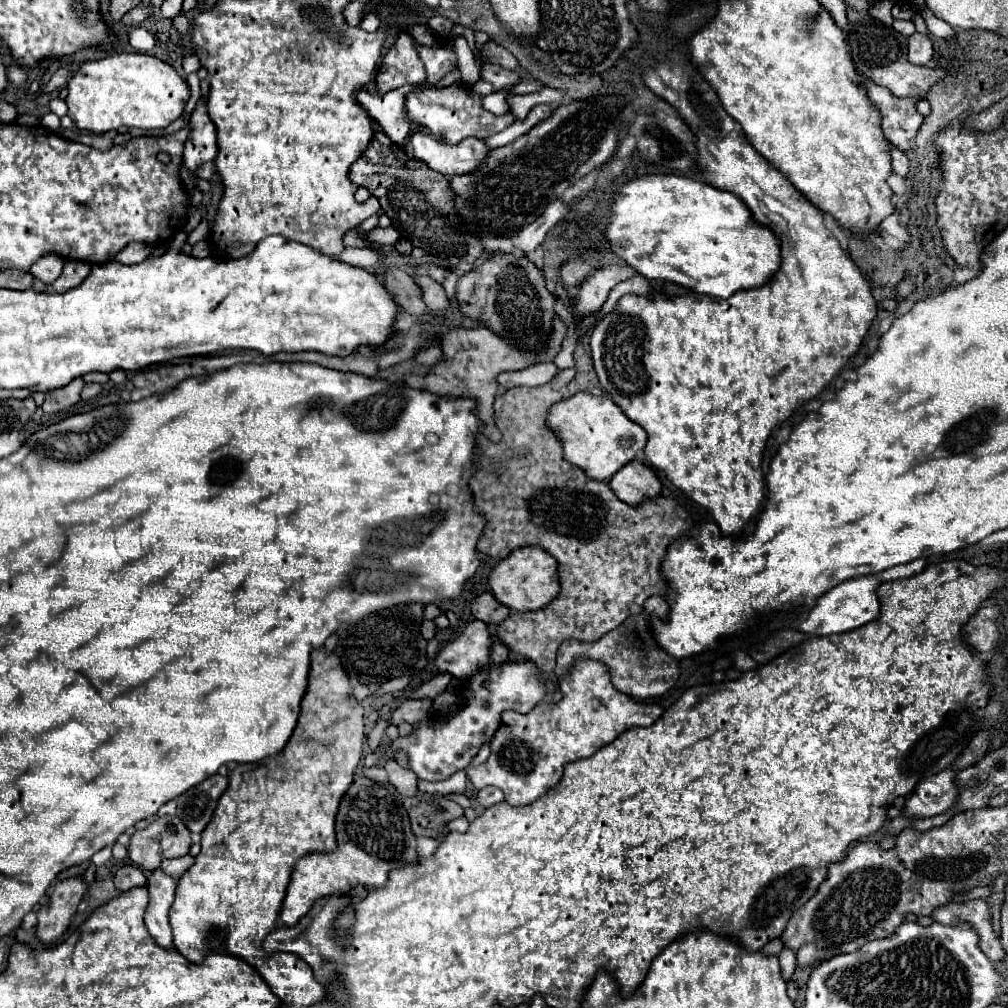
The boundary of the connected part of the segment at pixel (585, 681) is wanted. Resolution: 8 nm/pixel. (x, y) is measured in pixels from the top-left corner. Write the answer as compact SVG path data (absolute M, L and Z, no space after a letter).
M575 659L565 679L559 679L559 691L563 693L563 699L559 703L539 703L529 713L517 713L517 711L503 711L501 713L501 727L495 733L491 741L491 755L483 765L469 767L465 773L471 779L475 789L483 787L499 787L505 793L505 801L509 805L529 805L541 795L545 795L549 789L553 789L561 775L563 767L571 761L583 759L593 755L597 749L609 745L613 739L617 739L623 731L635 725L653 725L661 715L663 709L659 705L641 705L629 695L617 691L611 683L609 669L601 661L593 659Z

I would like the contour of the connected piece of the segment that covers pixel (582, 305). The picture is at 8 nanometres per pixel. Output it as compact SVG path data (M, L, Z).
M615 263L615 265L595 271L579 289L577 301L573 305L575 315L589 315L589 313L601 309L601 305L607 301L609 291L617 283L621 283L633 275L635 275L635 271L631 267L625 267L625 263Z

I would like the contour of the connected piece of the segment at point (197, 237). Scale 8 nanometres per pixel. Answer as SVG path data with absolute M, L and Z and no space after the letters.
M201 221L197 225L197 229L193 229L189 235L187 235L187 243L195 245L197 241L205 241L209 237L209 223L207 221Z

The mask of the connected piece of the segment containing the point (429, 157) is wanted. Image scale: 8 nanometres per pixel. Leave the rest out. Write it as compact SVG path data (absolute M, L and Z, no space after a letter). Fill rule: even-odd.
M411 133L409 141L417 159L425 161L431 169L437 169L447 177L467 175L481 169L491 151L485 141L475 137L463 139L457 145L449 145L437 141L429 133Z

